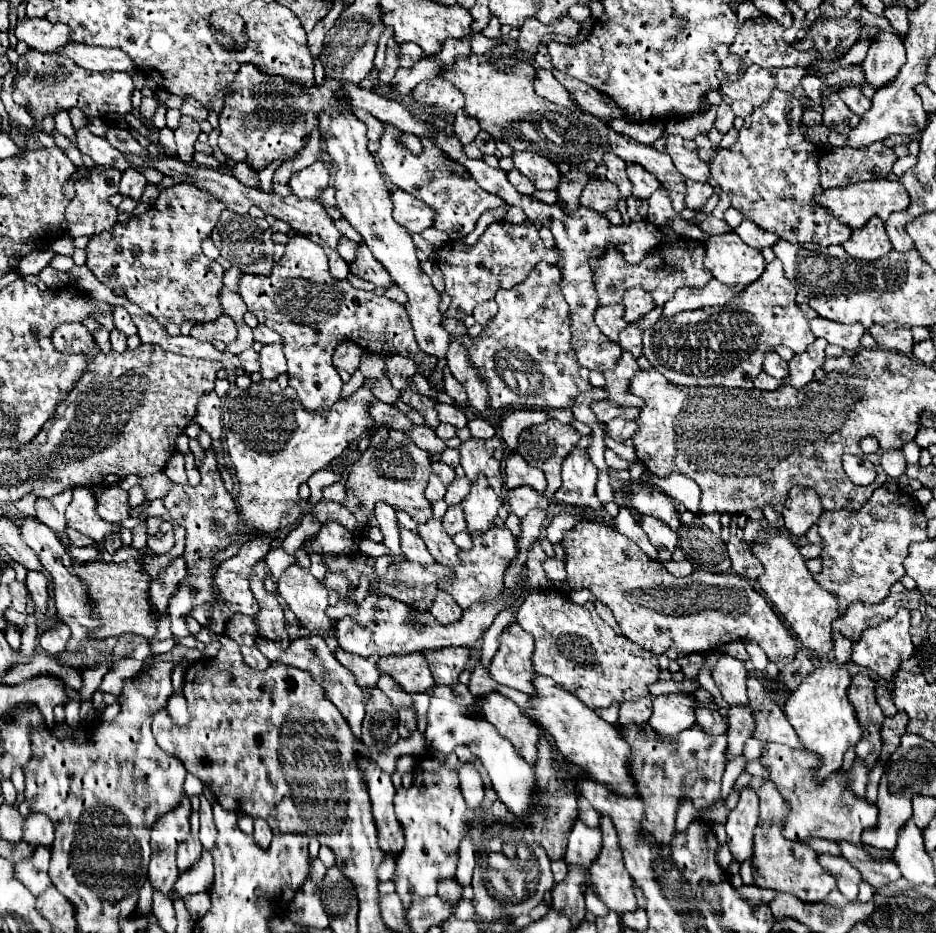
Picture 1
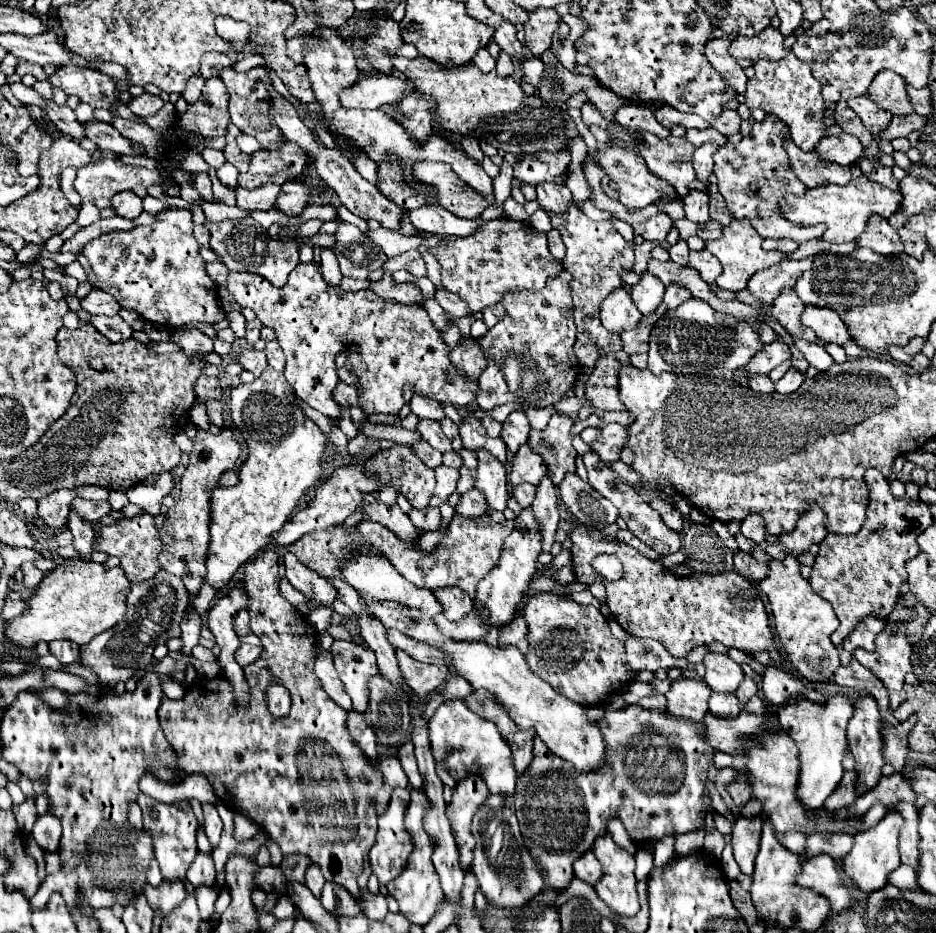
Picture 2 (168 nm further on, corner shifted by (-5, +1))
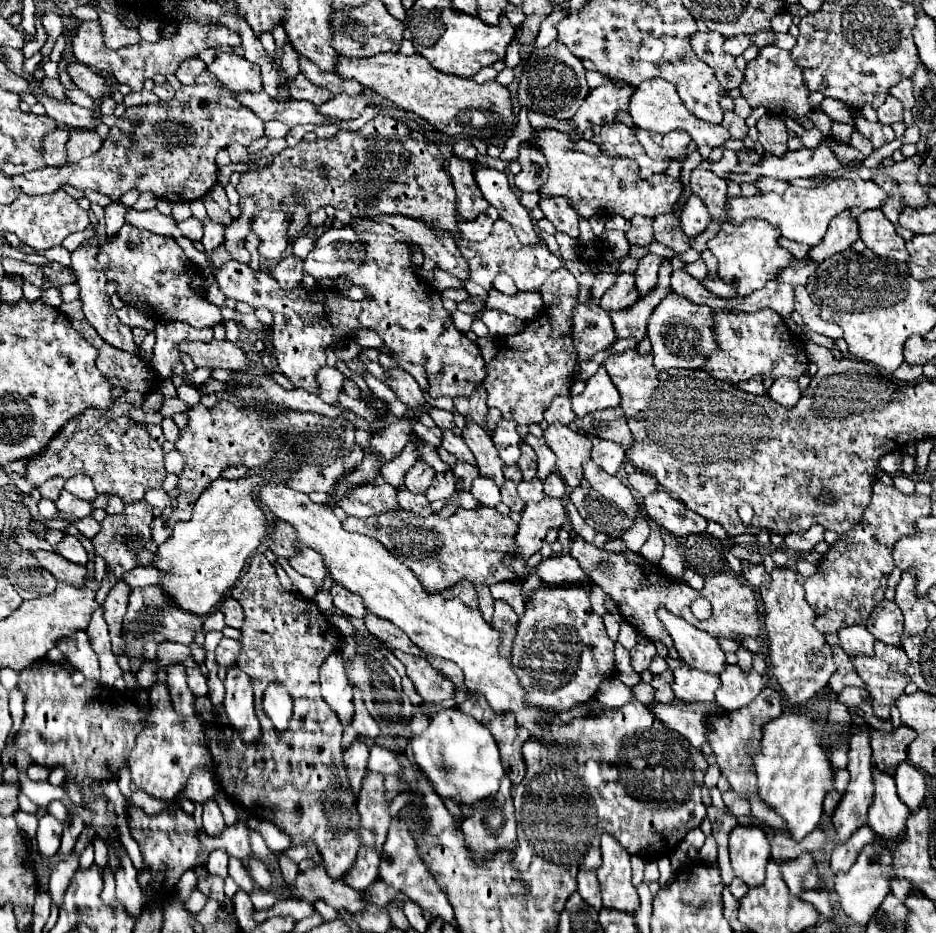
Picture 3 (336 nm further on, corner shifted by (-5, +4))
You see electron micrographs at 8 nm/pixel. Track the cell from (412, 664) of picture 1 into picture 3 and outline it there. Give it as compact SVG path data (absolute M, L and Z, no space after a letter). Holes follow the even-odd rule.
M395 651L395 657L407 667L407 677L413 681L415 691L425 703L435 705L453 697L455 685L439 669L431 667L425 657L415 657L403 651Z

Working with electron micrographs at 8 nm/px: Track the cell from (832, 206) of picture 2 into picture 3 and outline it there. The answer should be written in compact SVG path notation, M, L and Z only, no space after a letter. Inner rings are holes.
M847 171L843 177L833 179L829 185L823 187L811 187L811 189L801 189L801 187L787 187L783 195L777 193L765 193L765 195L755 195L755 197L737 197L729 199L727 205L727 221L733 225L739 225L751 217L765 219L771 225L779 227L783 237L805 243L805 245L819 245L823 241L823 235L827 231L829 221L839 215L841 211L851 209L853 217L859 217L867 209L877 209L885 201L883 189L873 183L873 181L863 181L857 171Z

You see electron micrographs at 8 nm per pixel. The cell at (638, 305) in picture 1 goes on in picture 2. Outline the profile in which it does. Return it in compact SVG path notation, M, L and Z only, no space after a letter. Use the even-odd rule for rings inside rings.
M643 272L641 282L631 288L631 298L643 316L651 316L651 312L655 312L655 308L663 300L663 292L665 286L661 284L661 280L649 272Z

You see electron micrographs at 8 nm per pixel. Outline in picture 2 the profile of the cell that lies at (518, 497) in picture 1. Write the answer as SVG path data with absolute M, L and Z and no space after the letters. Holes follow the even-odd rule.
M519 484L513 488L515 500L521 504L521 508L529 508L535 500L535 486L533 484Z

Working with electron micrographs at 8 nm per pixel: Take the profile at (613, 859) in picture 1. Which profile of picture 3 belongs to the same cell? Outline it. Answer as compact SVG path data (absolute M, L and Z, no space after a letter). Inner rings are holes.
M603 833L601 837L601 851L603 865L597 871L597 881L603 895L603 905L607 909L635 913L639 909L639 897L631 883L629 853L609 833Z

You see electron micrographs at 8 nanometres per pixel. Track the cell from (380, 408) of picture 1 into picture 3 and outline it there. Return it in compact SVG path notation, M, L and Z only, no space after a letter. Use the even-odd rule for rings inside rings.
M321 367L317 371L317 385L319 385L319 397L325 401L325 403L333 403L337 401L337 395L339 391L343 389L343 381L345 377L333 369L333 367Z

